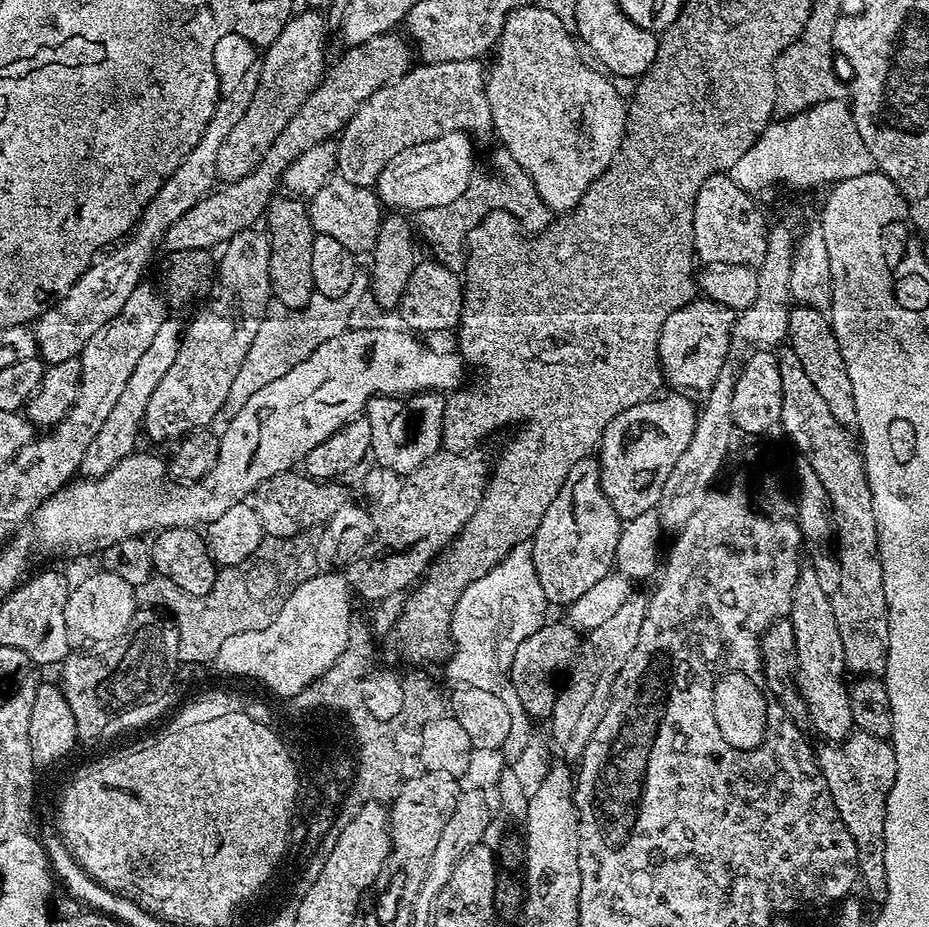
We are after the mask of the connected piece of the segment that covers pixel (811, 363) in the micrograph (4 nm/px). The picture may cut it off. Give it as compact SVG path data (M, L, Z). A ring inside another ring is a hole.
M792 306L789 310L788 335L786 339L796 364L802 368L806 378L810 378L814 390L830 406L830 414L838 418L838 422L845 426L851 425L856 418L854 398L850 390L850 378L846 374L846 366L842 362L842 354L838 350L838 342L832 333L829 317L819 308Z

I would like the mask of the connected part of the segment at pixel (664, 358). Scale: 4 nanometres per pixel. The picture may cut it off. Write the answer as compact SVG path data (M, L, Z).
M697 298L686 306L675 308L666 322L662 322L660 341L656 347L663 379L667 383L669 380L673 389L685 394L706 391L724 366L736 318L737 313L733 309L705 298Z

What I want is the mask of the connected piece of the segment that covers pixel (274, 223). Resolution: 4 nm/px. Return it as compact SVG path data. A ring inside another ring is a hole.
M295 194L273 195L266 205L266 220L268 216L268 245L270 246L270 282L272 283L272 295L284 304L300 304L314 296L312 287L312 275L310 274L311 253L314 251L314 221L308 213L308 204Z

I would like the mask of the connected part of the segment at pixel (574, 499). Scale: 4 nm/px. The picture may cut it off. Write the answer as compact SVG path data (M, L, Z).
M584 454L580 459L573 460L558 494L550 506L546 506L540 523L530 536L534 570L549 601L571 603L610 572L608 562L600 556L600 551L609 547L608 532L615 531L618 517L600 489L599 465L590 457Z

